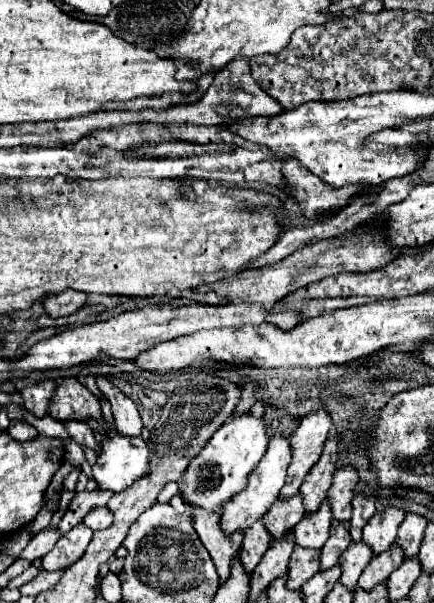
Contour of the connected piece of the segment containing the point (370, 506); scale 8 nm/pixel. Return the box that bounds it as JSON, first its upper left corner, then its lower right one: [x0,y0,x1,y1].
[351,491,377,541]

